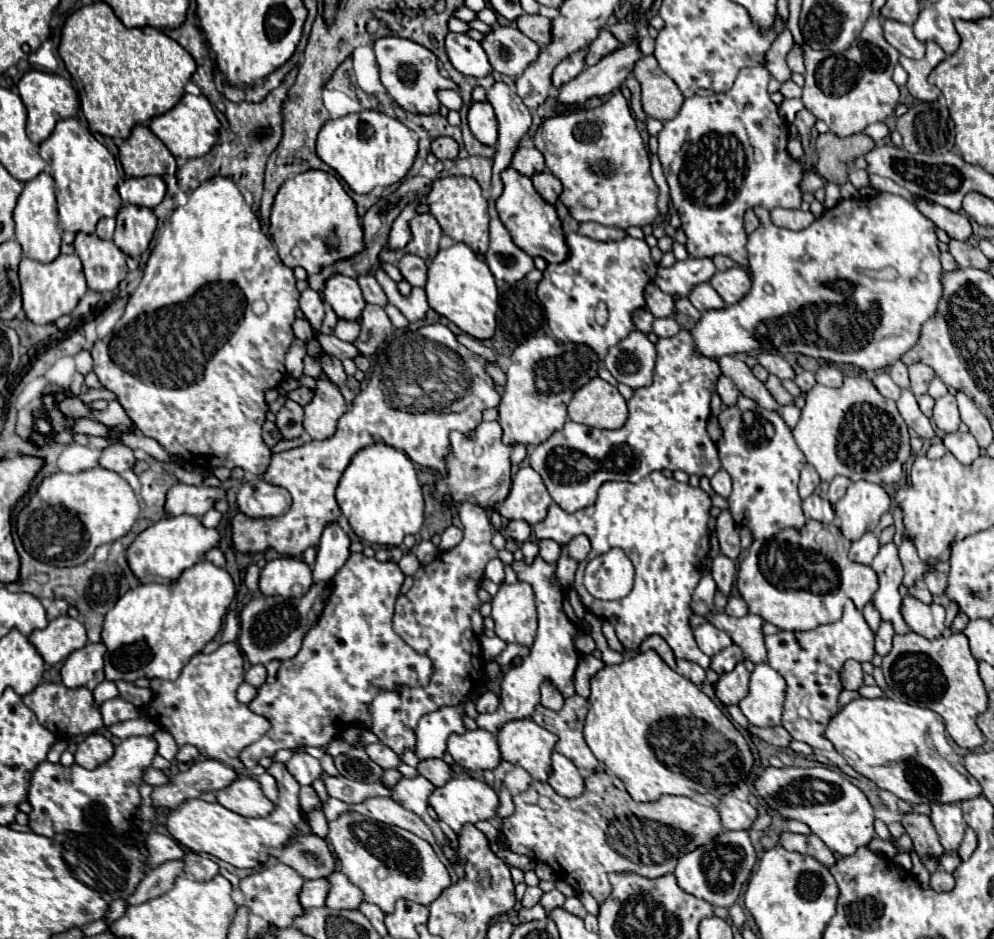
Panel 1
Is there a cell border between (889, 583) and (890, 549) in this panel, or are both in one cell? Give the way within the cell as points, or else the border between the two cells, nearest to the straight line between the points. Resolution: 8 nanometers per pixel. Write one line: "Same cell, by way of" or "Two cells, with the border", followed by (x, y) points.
Same cell, by way of (890, 566)

